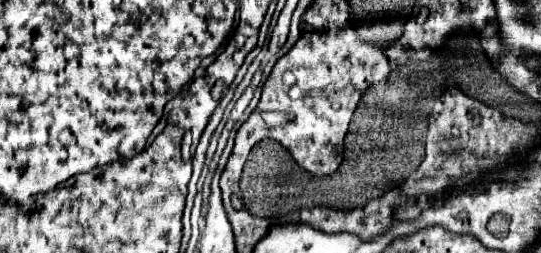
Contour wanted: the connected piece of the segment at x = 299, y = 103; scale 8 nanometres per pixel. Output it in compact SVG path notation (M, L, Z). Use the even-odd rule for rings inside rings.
M409 19L405 24L404 33L399 39L390 44L379 46L360 39L354 32L355 20L340 20L340 24L310 34L308 41L303 33L298 42L281 57L272 69L270 76L263 84L262 93L256 110L250 114L250 118L240 126L236 134L234 154L229 158L226 167L220 177L220 188L223 205L231 203L231 197L236 194L240 198L240 176L244 162L250 154L250 150L264 138L278 140L304 170L308 170L312 176L330 176L342 164L344 152L344 136L348 132L348 124L352 120L352 114L356 110L356 104L360 102L362 92L371 85L372 66L376 66L380 60L401 60L411 57L415 50L410 46L411 40L421 39L424 47L435 48L436 44L444 37L434 37L435 28L431 28L431 19L424 24L415 23ZM341 82L346 86L338 86ZM292 85L297 85L306 93L304 98L294 100L294 104L288 97L288 91ZM269 111L282 111L288 120L296 120L296 124L280 124L280 126L266 126L262 120L262 113Z

